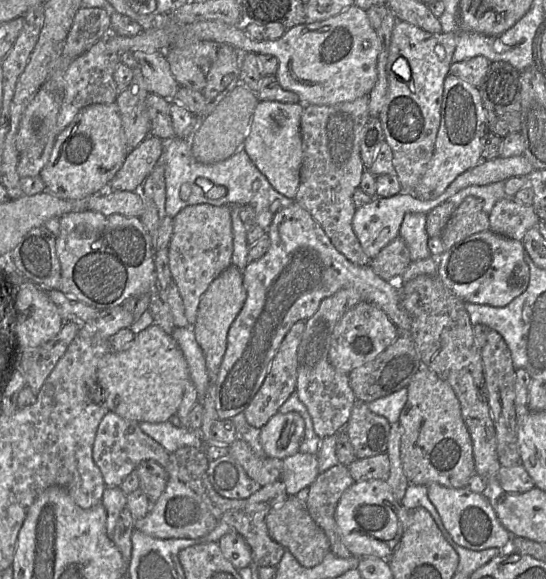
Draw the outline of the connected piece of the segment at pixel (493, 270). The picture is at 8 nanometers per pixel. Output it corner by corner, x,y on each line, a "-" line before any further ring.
490,230
473,234
445,250
437,259
442,282
465,302
504,307
529,285
529,266
524,259
523,242

